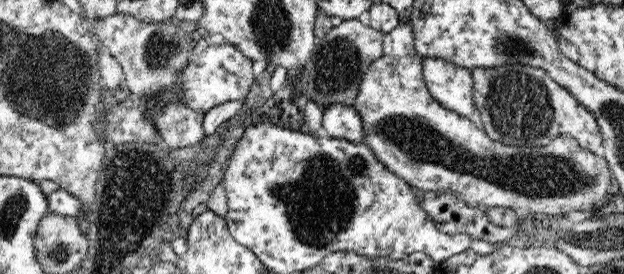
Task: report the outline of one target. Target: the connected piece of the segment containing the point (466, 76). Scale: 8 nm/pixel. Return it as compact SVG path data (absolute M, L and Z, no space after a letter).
M441 57L422 58L422 70L425 85L435 102L464 118L473 115L476 104L472 70Z

